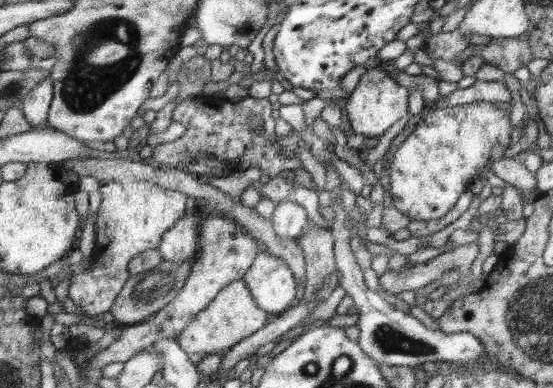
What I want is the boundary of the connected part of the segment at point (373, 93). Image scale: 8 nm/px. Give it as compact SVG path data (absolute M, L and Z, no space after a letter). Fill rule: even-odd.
M375 62L360 76L354 91L345 102L346 114L354 132L369 136L369 138L384 134L394 122L408 114L408 89L404 88L395 78L390 78L388 72Z

